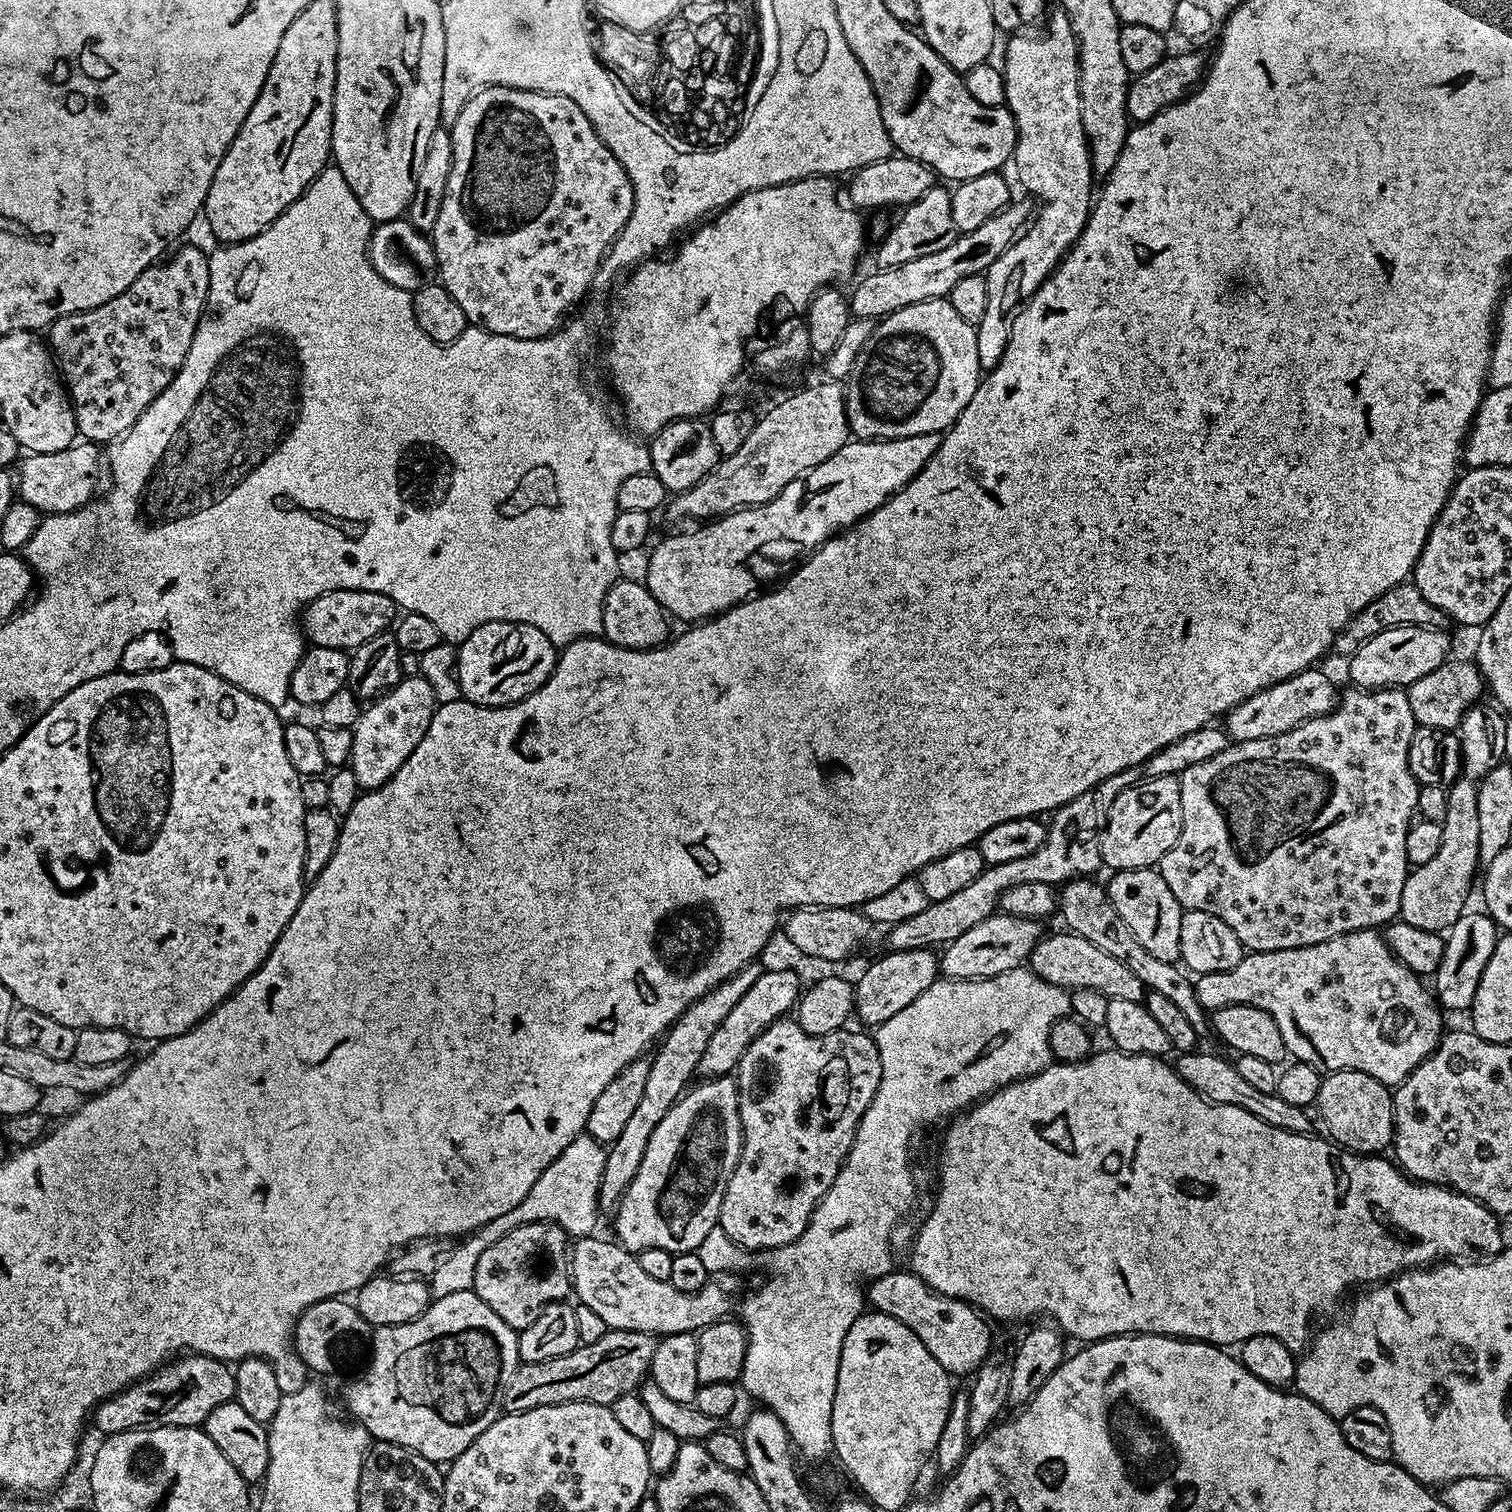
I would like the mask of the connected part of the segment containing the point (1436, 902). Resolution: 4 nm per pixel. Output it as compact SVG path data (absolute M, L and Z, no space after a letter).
M1480 707L1469 708L1458 729L1464 762L1460 779L1447 789L1448 805L1443 822L1442 846L1438 849L1438 854L1430 858L1430 862L1415 865L1402 886L1399 919L1410 926L1418 926L1418 930L1443 933L1451 928L1453 922L1466 911L1464 903L1468 900L1472 879L1475 876L1477 879L1478 869L1481 867L1478 858L1477 782L1505 759L1507 719L1499 707Z

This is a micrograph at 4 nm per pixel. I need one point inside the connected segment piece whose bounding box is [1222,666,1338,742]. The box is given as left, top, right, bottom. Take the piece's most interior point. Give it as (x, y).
(1276, 710)

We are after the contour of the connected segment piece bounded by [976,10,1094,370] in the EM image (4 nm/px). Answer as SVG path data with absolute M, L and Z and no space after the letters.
M1056 10L1056 13L1047 17L1046 23L1043 25L1044 32L1037 31L1035 34L1012 34L1007 37L1008 45L1004 48L1004 64L1002 63L1002 71L1004 73L1004 85L1006 86L1006 98L1004 104L1009 112L1012 113L1014 122L1016 123L1016 151L1014 153L1014 165L1016 164L1016 176L1020 179L1020 184L1040 203L1040 209L1035 209L1034 215L1031 217L1030 223L1025 227L1024 231L1016 237L1010 247L997 258L991 266L988 267L986 273L988 277L988 301L986 302L986 314L982 314L982 322L976 325L976 337L978 338L978 362L981 369L991 370L1000 363L1004 347L1008 345L1008 340L1012 337L1012 321L1014 313L1038 290L1038 286L1049 276L1055 268L1064 259L1064 255L1072 249L1072 245L1076 243L1076 239L1082 234L1082 230L1088 221L1088 213L1091 212L1094 203L1094 188L1092 192L1092 180L1094 181L1094 173L1092 170L1091 157L1088 155L1088 139L1084 134L1082 126L1082 104L1080 102L1080 61L1076 50L1076 35L1072 30L1066 13L1062 10Z

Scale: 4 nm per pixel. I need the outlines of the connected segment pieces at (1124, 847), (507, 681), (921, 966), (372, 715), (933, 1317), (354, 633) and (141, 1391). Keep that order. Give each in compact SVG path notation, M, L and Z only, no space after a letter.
M1150 776L1131 784L1108 811L1108 821L1104 823L1104 832L1100 835L1100 859L1108 870L1134 870L1135 868L1156 868L1161 858L1172 849L1174 842L1182 834L1182 790L1175 776Z
M486 622L474 634L459 641L456 660L456 677L460 681L461 697L475 704L500 708L524 700L541 688L550 678L556 665L557 645L529 624L518 622Z
M923 948L922 950L910 950L909 952L885 951L864 973L860 981L855 981L856 1011L864 1024L879 1026L894 1018L898 1010L906 1010L918 994L922 994L938 979L938 956L935 951Z
M405 676L383 696L377 696L361 711L352 730L350 769L359 787L364 790L381 788L398 774L400 767L414 754L437 710L434 690L423 676Z
M893 1270L871 1281L866 1288L866 1300L875 1311L890 1318L898 1318L902 1326L918 1334L918 1342L930 1350L934 1362L938 1362L938 1366L949 1377L971 1377L993 1351L989 1321L975 1307L964 1300L954 1300L938 1294L910 1270Z
M334 590L314 598L302 613L302 631L318 648L354 650L378 634L389 631L397 619L398 609L392 599L370 590Z
M184 1354L169 1359L143 1380L109 1396L96 1407L94 1424L109 1434L157 1424L198 1428L203 1426L206 1418L210 1418L212 1411L218 1410L218 1406L235 1401L235 1377L235 1371L225 1361Z

